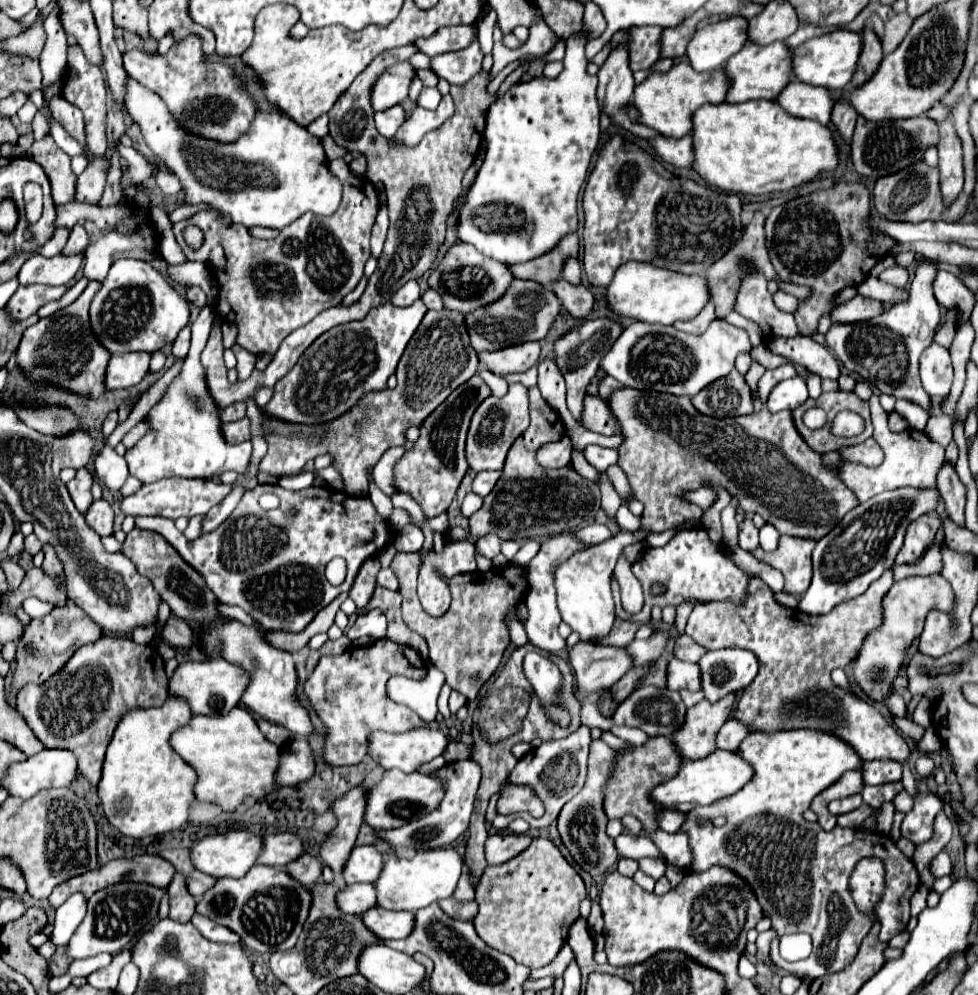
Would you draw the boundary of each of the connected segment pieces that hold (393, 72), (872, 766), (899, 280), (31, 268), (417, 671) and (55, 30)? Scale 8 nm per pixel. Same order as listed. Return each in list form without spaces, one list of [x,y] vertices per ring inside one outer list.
[[[407,61],[387,67],[371,89],[371,107],[375,111],[385,111],[393,105],[399,105],[407,97],[413,73],[415,71]]]
[[[865,761],[863,763],[863,783],[883,785],[901,779],[901,763],[897,761]]]
[[[889,267],[889,269],[885,269],[885,271],[879,275],[879,279],[887,281],[887,283],[893,283],[893,285],[897,285],[897,287],[905,287],[907,277],[909,277],[907,269],[901,269],[901,267]]]
[[[55,255],[55,257],[31,257],[19,271],[19,283],[43,283],[43,285],[65,285],[69,283],[83,263],[83,255]]]
[[[377,639],[363,647],[353,645],[341,655],[325,655],[319,659],[317,667],[307,677],[303,691],[325,727],[325,763],[335,767],[361,763],[365,757],[365,741],[373,731],[403,733],[413,727],[437,727],[437,723],[423,723],[409,707],[397,705],[389,699],[385,685],[393,675],[423,679],[427,667],[417,651],[391,639]]]
[[[57,9],[49,13],[43,25],[47,33],[47,43],[39,57],[39,65],[43,71],[43,85],[53,85],[53,81],[64,76],[67,69],[67,35],[57,15]]]

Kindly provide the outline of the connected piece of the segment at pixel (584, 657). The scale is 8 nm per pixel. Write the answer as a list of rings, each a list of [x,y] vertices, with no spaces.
[[[575,643],[567,647],[569,665],[577,677],[577,697],[583,699],[595,691],[609,689],[629,671],[629,657],[623,649],[611,649],[595,643]]]

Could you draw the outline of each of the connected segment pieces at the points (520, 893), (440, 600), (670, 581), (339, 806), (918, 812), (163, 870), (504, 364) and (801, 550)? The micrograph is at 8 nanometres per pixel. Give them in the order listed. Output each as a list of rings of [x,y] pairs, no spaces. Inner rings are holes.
[[[533,839],[531,845],[503,865],[489,865],[477,887],[475,887],[475,901],[479,903],[479,913],[475,917],[477,935],[493,949],[511,955],[517,963],[525,967],[545,967],[549,965],[559,949],[563,947],[569,927],[579,917],[579,903],[587,897],[587,887],[579,873],[567,863],[561,855],[557,845],[551,839]],[[493,887],[499,887],[499,899],[493,893]]]
[[[451,541],[439,555],[435,551],[419,551],[423,567],[419,573],[419,599],[423,609],[441,617],[449,609],[449,587],[441,577],[453,577],[457,573],[475,573],[475,545],[471,541]]]
[[[693,527],[687,531],[679,531],[665,547],[647,547],[643,555],[633,563],[633,575],[639,579],[643,587],[644,604],[641,613],[629,617],[625,609],[621,607],[621,597],[619,597],[619,587],[613,587],[613,597],[617,605],[617,617],[625,621],[639,621],[647,623],[651,619],[651,610],[655,605],[661,609],[667,605],[681,605],[685,601],[691,603],[711,603],[711,601],[733,601],[733,605],[741,603],[749,581],[755,577],[753,573],[741,569],[739,565],[733,563],[729,551],[725,545],[717,545],[709,539],[707,531],[703,527]],[[653,583],[663,583],[667,587],[667,593],[661,597],[651,597],[649,587]]]
[[[349,789],[331,803],[331,811],[337,817],[337,827],[319,845],[319,859],[329,865],[335,875],[341,875],[341,865],[345,865],[345,857],[349,849],[353,849],[359,825],[363,823],[365,789]]]
[[[925,779],[917,781],[917,795],[913,801],[913,809],[903,819],[901,835],[911,839],[915,845],[921,845],[933,837],[933,819],[943,809],[943,801],[929,791]]]
[[[137,855],[137,857],[133,857],[133,859],[113,859],[113,861],[109,861],[109,863],[101,865],[101,867],[97,867],[97,869],[93,869],[93,871],[85,871],[83,875],[77,875],[77,877],[73,877],[73,879],[69,879],[69,881],[57,885],[57,889],[53,889],[53,893],[51,893],[51,897],[49,897],[47,901],[49,901],[49,907],[51,907],[51,909],[57,909],[57,907],[63,905],[73,893],[83,893],[85,899],[89,899],[93,893],[105,889],[107,885],[117,885],[117,883],[121,883],[121,881],[141,881],[141,883],[153,885],[153,887],[157,887],[157,889],[167,889],[167,885],[171,883],[173,875],[175,875],[175,867],[173,867],[169,861],[165,861],[165,859],[161,859],[161,857],[155,857],[155,855]]]
[[[521,343],[499,351],[483,351],[477,355],[479,355],[479,363],[483,363],[491,373],[499,377],[507,377],[509,373],[523,373],[537,365],[539,343]]]
[[[779,537],[779,545],[775,551],[765,553],[761,547],[751,551],[751,555],[775,569],[779,569],[785,577],[785,591],[787,593],[805,593],[811,581],[811,553],[813,553],[813,539],[801,537]]]

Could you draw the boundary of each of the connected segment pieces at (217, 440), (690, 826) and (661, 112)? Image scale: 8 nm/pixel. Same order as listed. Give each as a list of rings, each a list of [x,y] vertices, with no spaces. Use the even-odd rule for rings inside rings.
[[[197,319],[197,323],[199,325],[193,323],[195,327],[193,333],[201,335],[201,339],[193,337],[193,349],[189,351],[189,357],[185,357],[179,377],[169,385],[165,397],[147,413],[145,421],[153,431],[147,433],[133,449],[125,453],[129,475],[137,477],[141,483],[153,483],[163,477],[213,479],[223,471],[245,473],[245,469],[249,469],[251,451],[253,451],[251,441],[229,445],[225,443],[225,439],[221,439],[219,411],[215,407],[215,401],[211,401],[209,397],[209,391],[205,385],[205,371],[203,371],[203,365],[199,363],[199,353],[207,341],[207,331],[211,321]]]
[[[795,729],[795,731],[777,731],[777,733],[751,733],[739,743],[735,753],[753,767],[751,781],[743,789],[739,789],[729,797],[723,797],[721,801],[689,811],[687,819],[679,829],[689,837],[689,849],[693,853],[691,873],[703,873],[713,865],[719,865],[737,873],[751,887],[751,891],[755,893],[761,905],[763,915],[771,919],[771,927],[777,931],[777,939],[771,941],[771,959],[781,969],[791,973],[807,973],[813,979],[817,979],[845,969],[855,959],[863,937],[873,927],[873,921],[881,923],[879,933],[881,941],[889,941],[893,935],[901,933],[909,921],[909,899],[919,887],[919,873],[913,861],[907,859],[887,835],[881,835],[881,833],[877,835],[873,831],[849,829],[839,825],[831,831],[823,831],[819,823],[807,823],[803,817],[803,811],[811,805],[817,793],[821,793],[829,783],[837,781],[841,773],[861,767],[861,759],[857,759],[853,749],[849,749],[849,745],[845,745],[843,741],[837,741],[837,737],[829,737],[829,733],[811,733],[811,729]],[[713,817],[725,817],[727,823],[715,829],[709,823]],[[863,857],[877,857],[885,865],[885,891],[877,901],[877,905],[873,907],[873,913],[875,913],[873,919],[857,909],[849,891],[849,877],[855,865]],[[797,931],[805,931],[811,935],[813,953],[805,961],[787,963],[779,955],[779,937],[787,933],[797,933]]]
[[[687,61],[675,63],[667,73],[649,73],[647,79],[639,85],[635,85],[635,95],[633,95],[633,107],[637,109],[637,123],[655,129],[657,133],[665,135],[665,137],[685,137],[689,135],[689,115],[699,109],[701,105],[707,103],[721,103],[721,97],[725,97],[725,77],[721,77],[721,69],[717,71],[709,71],[709,73],[697,73]]]

